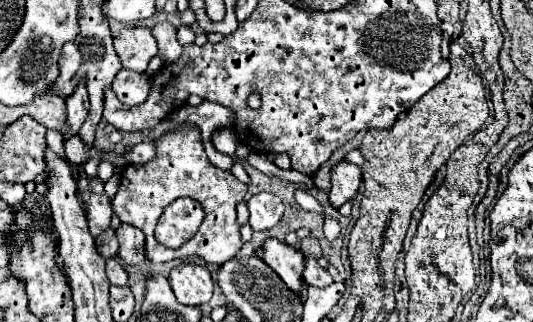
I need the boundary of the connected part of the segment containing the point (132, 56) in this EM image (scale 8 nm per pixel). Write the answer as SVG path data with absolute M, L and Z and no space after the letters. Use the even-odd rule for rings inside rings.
M125 26L113 42L121 64L135 72L145 72L149 60L157 54L155 36L147 26Z

